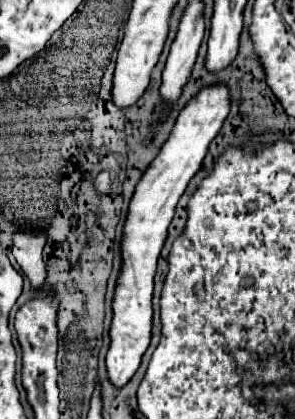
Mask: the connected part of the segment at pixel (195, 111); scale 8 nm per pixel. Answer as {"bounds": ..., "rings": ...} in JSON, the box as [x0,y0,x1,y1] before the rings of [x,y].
{"bounds":[106,84,230,388],"rings":[[[224,84],[204,86],[194,98],[180,110],[176,124],[164,142],[160,154],[152,160],[136,190],[132,194],[128,216],[124,222],[124,234],[120,242],[122,266],[116,278],[116,290],[112,298],[112,326],[110,326],[110,348],[106,354],[108,380],[114,388],[122,388],[138,370],[140,360],[150,344],[152,330],[152,290],[160,250],[168,236],[168,226],[174,218],[176,204],[186,190],[190,178],[198,172],[208,144],[220,132],[226,116],[230,114],[230,90]]]}

